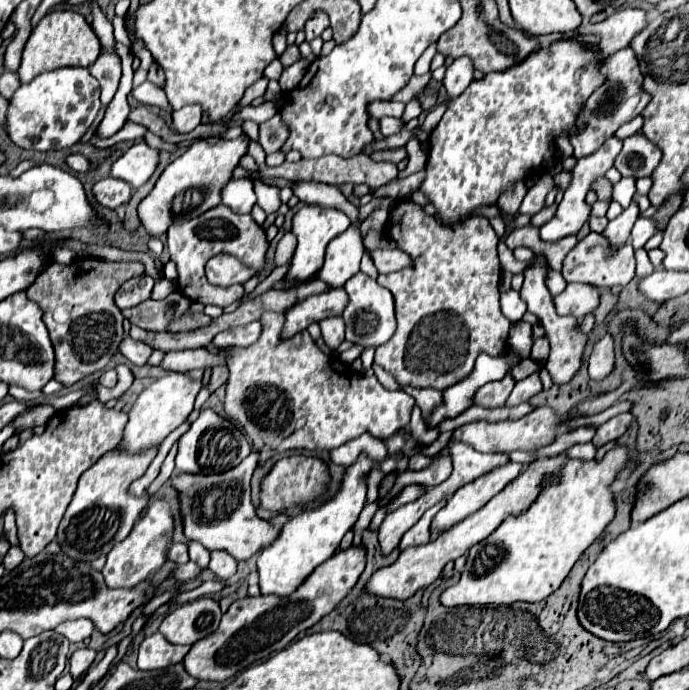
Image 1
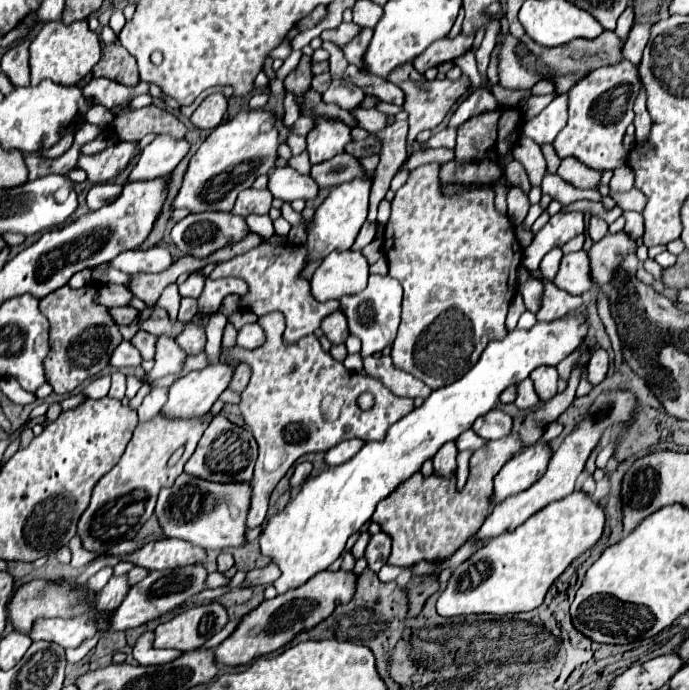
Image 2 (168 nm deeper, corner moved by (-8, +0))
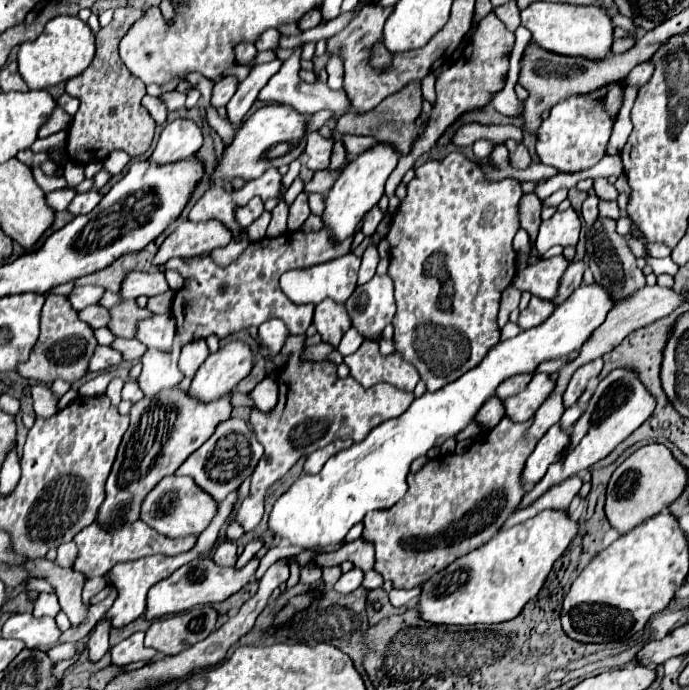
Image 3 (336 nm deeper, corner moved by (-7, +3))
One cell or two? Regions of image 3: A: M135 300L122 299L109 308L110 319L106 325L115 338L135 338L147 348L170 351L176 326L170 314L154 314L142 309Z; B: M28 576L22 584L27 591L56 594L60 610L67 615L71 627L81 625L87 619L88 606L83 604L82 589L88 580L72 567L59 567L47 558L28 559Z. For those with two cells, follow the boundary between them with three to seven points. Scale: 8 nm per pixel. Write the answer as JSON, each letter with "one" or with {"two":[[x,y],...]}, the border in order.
{"A":{"two":[[154,314],[143,318],[135,325],[134,337]]},"B":{"two":[[28,576],[44,578],[54,588],[55,593]]}}

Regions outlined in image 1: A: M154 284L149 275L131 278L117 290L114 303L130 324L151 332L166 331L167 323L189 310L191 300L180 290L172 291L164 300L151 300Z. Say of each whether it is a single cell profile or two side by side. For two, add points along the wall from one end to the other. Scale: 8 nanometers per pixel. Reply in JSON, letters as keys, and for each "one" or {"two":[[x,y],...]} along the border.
{"A":{"two":[[149,299],[134,305],[120,310]]}}

